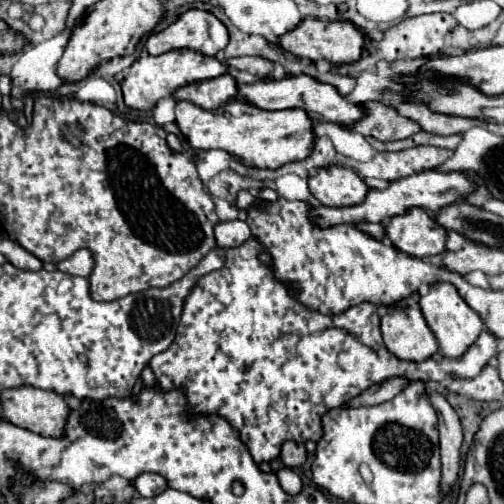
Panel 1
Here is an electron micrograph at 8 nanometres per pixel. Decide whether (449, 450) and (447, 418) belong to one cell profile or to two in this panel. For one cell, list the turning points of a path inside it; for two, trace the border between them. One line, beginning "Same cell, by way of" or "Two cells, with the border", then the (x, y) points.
Same cell, by way of (451, 433)

